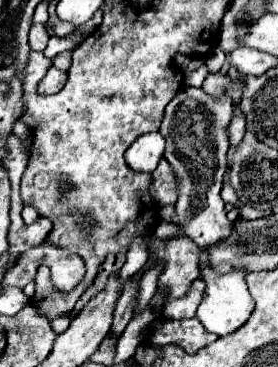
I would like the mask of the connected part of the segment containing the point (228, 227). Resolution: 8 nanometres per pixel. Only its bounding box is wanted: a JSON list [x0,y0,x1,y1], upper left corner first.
[160,87,232,249]

